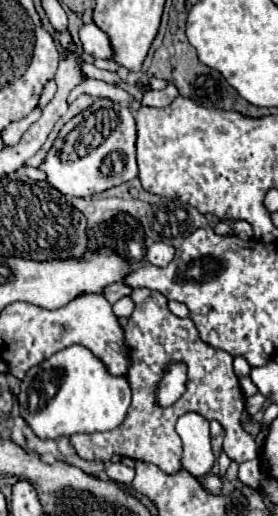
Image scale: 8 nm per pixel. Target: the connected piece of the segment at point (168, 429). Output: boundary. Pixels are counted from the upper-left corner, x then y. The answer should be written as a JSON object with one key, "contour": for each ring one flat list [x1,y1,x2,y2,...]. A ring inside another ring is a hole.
{"contour":[[138,288,130,292,130,298,134,300,134,312,128,318,128,324,124,326,124,346,128,348,128,362,130,362,126,380,130,382,132,388,132,404,128,408,124,422,118,428,110,432,70,436,70,444,76,448,78,456,84,460,98,460,108,464,114,454,120,454,134,460,156,464,166,474,176,474,182,468,180,464,182,440,176,434,174,424,178,416,186,412,198,412,206,420,218,420,222,424,226,434,224,452,228,454,230,460,236,460,240,464,258,458,254,438,248,432,244,432,240,424,246,398,232,370,234,358,224,350,214,350,212,346,204,344,198,336,198,330,194,328,194,322,190,318,174,316,168,310,166,298,162,294],[178,360,184,360,190,370,190,386,188,386,190,390,186,390,182,400,178,400,174,406,160,408,156,404,158,380,162,378,166,364]]}

